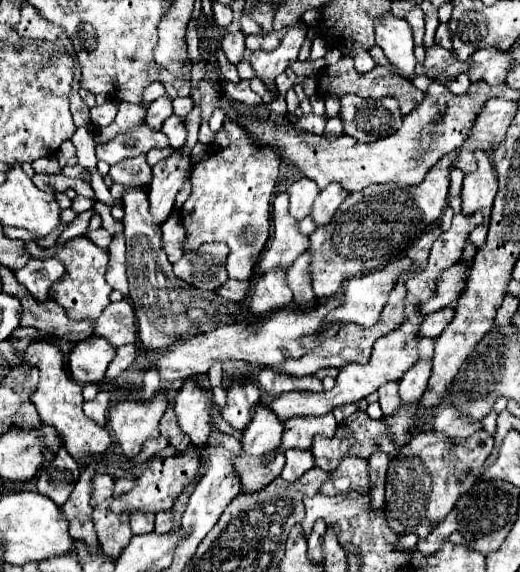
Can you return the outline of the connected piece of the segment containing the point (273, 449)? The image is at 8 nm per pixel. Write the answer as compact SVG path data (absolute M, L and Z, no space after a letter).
M260 403L260 405L254 409L252 423L248 425L248 429L244 429L242 453L232 459L232 467L234 467L236 475L240 477L242 493L262 491L264 487L268 487L268 483L272 483L272 481L282 473L284 461L286 461L286 459L284 459L284 453L280 451L282 431L284 431L284 425L278 421L278 417L276 417L266 405Z

